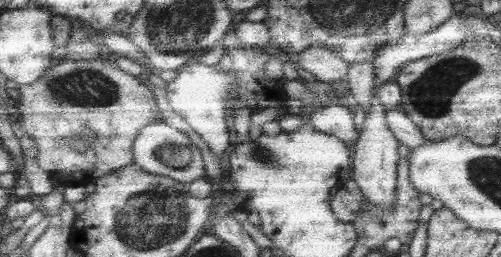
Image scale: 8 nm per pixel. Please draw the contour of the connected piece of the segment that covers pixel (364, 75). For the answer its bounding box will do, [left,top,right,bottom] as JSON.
[348,62,375,117]

